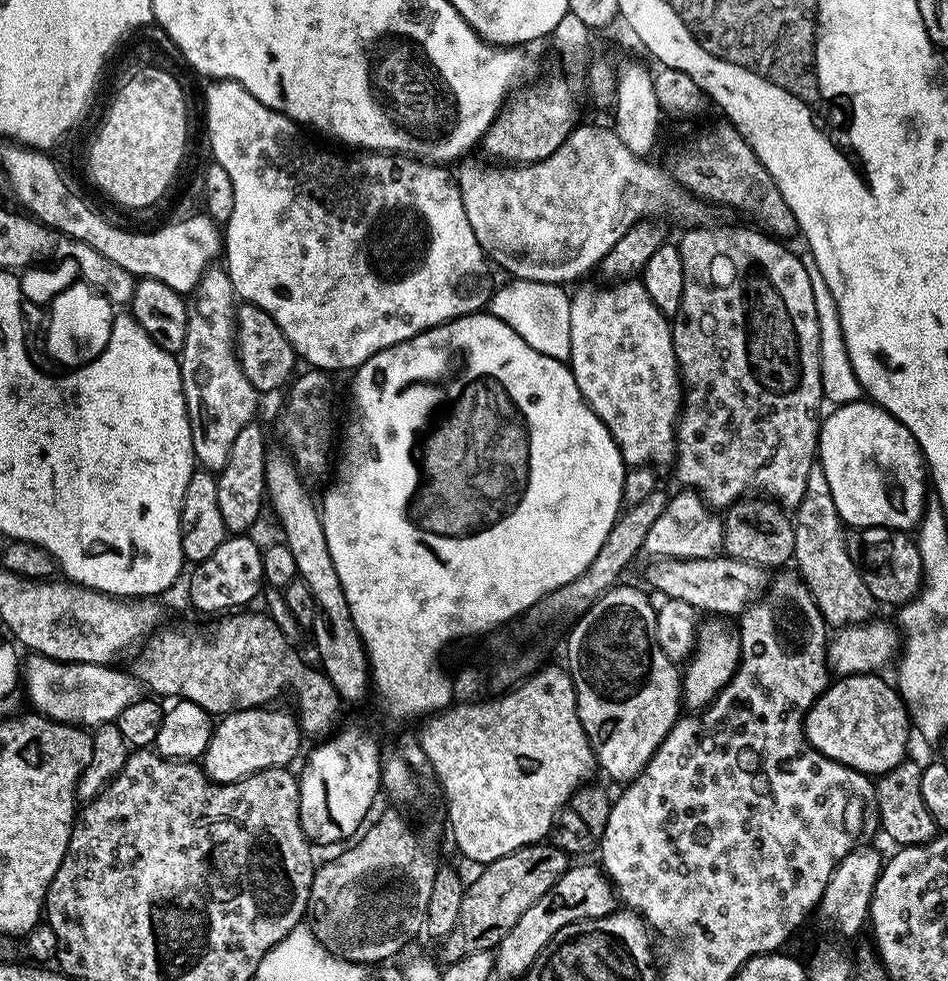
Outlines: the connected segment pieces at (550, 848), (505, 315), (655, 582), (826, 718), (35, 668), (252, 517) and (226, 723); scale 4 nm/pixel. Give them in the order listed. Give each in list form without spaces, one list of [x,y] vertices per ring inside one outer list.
[[[550,842],[528,844],[487,865],[481,871],[484,873],[465,887],[462,910],[458,910],[458,922],[454,922],[454,930],[443,937],[444,949],[439,959],[449,965],[470,954],[492,952],[510,933],[518,918],[538,902],[566,874],[569,867],[569,853]]]
[[[513,277],[508,284],[493,291],[489,297],[489,315],[496,316],[508,326],[528,346],[555,360],[569,361],[570,356],[570,306],[569,291],[558,284],[534,282]]]
[[[725,554],[689,560],[662,556],[649,559],[647,563],[644,576],[648,579],[649,589],[662,591],[670,600],[686,602],[686,606],[696,609],[697,613],[711,614],[716,618],[739,617],[765,591],[770,580],[769,573],[760,565]]]
[[[877,673],[839,677],[817,696],[804,716],[804,736],[812,748],[867,776],[892,772],[908,753],[911,717],[899,691]]]
[[[29,655],[22,664],[22,688],[28,691],[32,704],[37,713],[48,717],[49,720],[58,720],[61,724],[77,726],[99,726],[111,724],[134,702],[142,699],[142,685],[131,671],[119,672],[119,667],[107,664],[64,664],[60,660],[51,660],[49,656]]]
[[[260,422],[242,426],[226,466],[216,476],[218,482],[218,507],[222,513],[222,522],[226,522],[229,533],[248,534],[260,520],[260,511],[266,508],[266,458],[270,451],[268,440],[264,437],[264,428]]]
[[[280,706],[247,708],[219,717],[202,757],[202,771],[214,784],[233,784],[267,768],[283,768],[300,752],[299,719]]]

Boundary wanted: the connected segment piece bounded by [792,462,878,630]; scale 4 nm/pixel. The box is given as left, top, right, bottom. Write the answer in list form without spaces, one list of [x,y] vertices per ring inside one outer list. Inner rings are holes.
[[[818,462],[813,464],[810,478],[806,478],[806,494],[802,494],[802,502],[794,509],[793,532],[792,560],[796,564],[795,571],[798,576],[800,571],[799,579],[816,601],[825,625],[839,630],[850,624],[862,624],[865,620],[873,619],[875,612],[872,611],[878,608],[876,599],[870,590],[866,590],[864,573],[859,563],[852,561],[847,552],[846,525],[838,514],[838,506],[834,506],[824,467]]]

